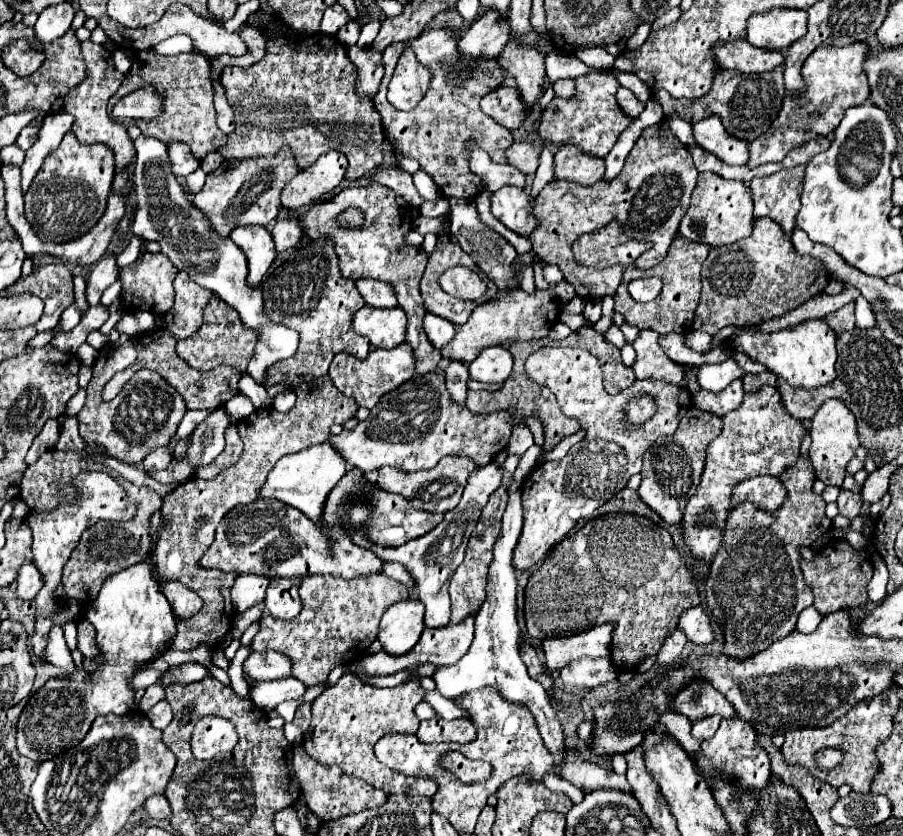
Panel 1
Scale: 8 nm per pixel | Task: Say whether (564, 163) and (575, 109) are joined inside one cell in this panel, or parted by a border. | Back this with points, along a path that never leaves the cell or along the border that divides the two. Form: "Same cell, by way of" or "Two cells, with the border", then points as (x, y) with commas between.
Two cells, with the border (564, 144), (571, 144), (577, 146), (583, 153), (589, 154), (591, 157), (604, 158)

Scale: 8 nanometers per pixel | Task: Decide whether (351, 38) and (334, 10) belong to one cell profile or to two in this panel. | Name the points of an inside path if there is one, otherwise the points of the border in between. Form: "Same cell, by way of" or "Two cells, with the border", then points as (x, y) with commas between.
Two cells, with the border (336, 36), (336, 34), (339, 32), (339, 29), (341, 29), (341, 27), (344, 27), (347, 23), (349, 23), (349, 21), (352, 20)

